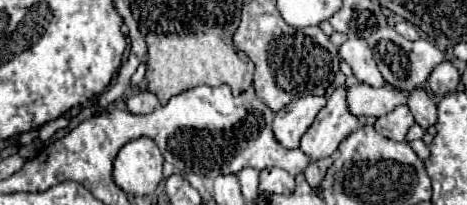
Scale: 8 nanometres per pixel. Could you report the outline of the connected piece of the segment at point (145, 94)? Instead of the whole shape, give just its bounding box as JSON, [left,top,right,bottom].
[127,91,159,115]

